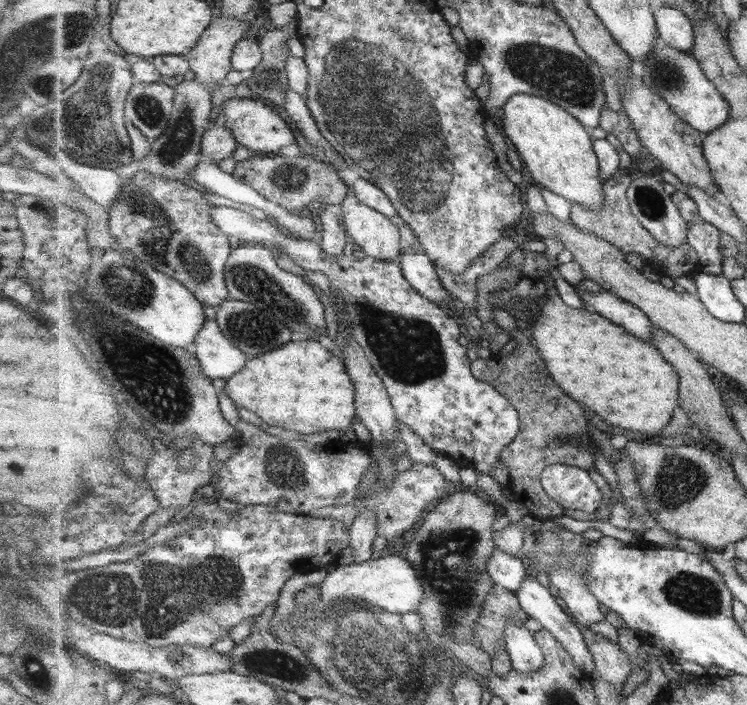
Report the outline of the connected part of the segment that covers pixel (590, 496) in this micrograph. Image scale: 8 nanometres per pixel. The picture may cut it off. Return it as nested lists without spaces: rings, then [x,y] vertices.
[[[552,464],[542,472],[547,494],[564,508],[595,512],[603,506],[603,492],[587,469],[569,464]]]

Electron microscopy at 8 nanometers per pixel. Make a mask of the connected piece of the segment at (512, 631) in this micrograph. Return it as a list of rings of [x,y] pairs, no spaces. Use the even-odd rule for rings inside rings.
[[[509,619],[505,628],[505,644],[512,666],[519,673],[539,671],[545,664],[545,654],[534,638],[534,632],[527,630],[523,623]]]

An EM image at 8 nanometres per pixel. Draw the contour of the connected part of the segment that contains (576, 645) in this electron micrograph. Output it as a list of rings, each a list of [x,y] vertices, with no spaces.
[[[533,576],[525,579],[522,582],[521,588],[518,588],[515,594],[519,597],[522,608],[527,612],[528,616],[538,621],[546,630],[551,631],[551,634],[557,638],[557,641],[565,646],[565,650],[571,654],[573,662],[579,668],[585,669],[589,674],[592,673],[596,664],[591,651],[589,651],[589,647],[587,647],[587,643],[585,643],[583,626],[574,621],[573,616],[566,611],[556,591],[550,586],[537,582],[537,579]]]

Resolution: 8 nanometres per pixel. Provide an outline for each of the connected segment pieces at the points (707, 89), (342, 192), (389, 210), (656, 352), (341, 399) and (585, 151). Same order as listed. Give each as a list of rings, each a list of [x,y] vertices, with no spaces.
[[[660,36],[650,55],[643,59],[643,82],[666,100],[677,116],[703,134],[718,130],[731,118],[730,101],[706,75],[695,55],[663,42]]]
[[[278,154],[274,156],[257,155],[248,160],[236,163],[234,176],[237,180],[252,186],[267,200],[283,206],[293,213],[303,213],[310,208],[311,202],[321,202],[340,206],[347,200],[350,187],[339,178],[335,169],[330,170],[325,162],[315,160],[311,156],[301,156],[296,160],[289,160]]]
[[[363,178],[357,179],[353,185],[353,192],[359,198],[359,202],[363,202],[363,204],[370,206],[370,208],[390,217],[395,224],[402,222],[402,217],[398,210],[395,209],[390,197],[382,188]]]
[[[543,275],[541,281],[546,284],[547,292],[543,296],[547,300],[541,303],[531,331],[537,340],[535,346],[539,348],[543,360],[547,362],[547,368],[551,368],[551,376],[555,376],[555,382],[571,398],[583,402],[587,408],[591,408],[593,412],[597,412],[599,416],[603,416],[607,422],[615,426],[635,432],[662,433],[667,428],[667,424],[670,425],[675,408],[682,404],[680,376],[673,364],[651,341],[629,334],[623,326],[617,326],[607,317],[587,308],[571,308],[559,297],[551,275]]]
[[[291,341],[285,348],[253,356],[241,372],[226,381],[225,393],[238,407],[255,413],[267,425],[301,434],[325,430],[341,433],[350,430],[353,419],[359,418],[354,380],[345,368],[342,358],[321,342]]]
[[[531,93],[511,96],[502,109],[504,133],[515,145],[529,181],[546,187],[571,204],[581,204],[589,212],[601,214],[605,206],[605,181],[601,178],[601,165],[589,128],[559,103]]]

